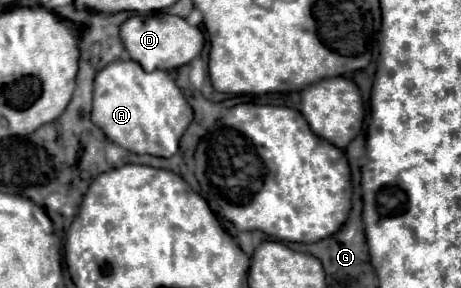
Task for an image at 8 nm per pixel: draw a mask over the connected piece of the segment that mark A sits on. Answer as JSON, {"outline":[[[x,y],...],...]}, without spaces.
{"outline":[[[116,60],[108,64],[104,70],[98,72],[94,80],[94,108],[92,108],[92,122],[102,128],[102,132],[114,144],[136,152],[136,154],[152,154],[170,158],[179,150],[180,136],[184,134],[194,118],[193,110],[186,98],[182,96],[180,88],[176,86],[172,76],[163,70],[144,72],[142,66],[134,60]]]}

